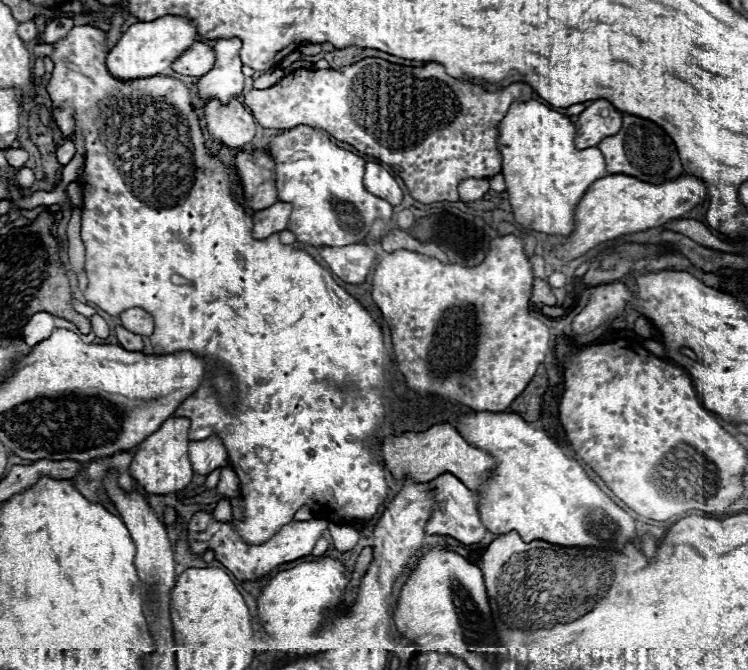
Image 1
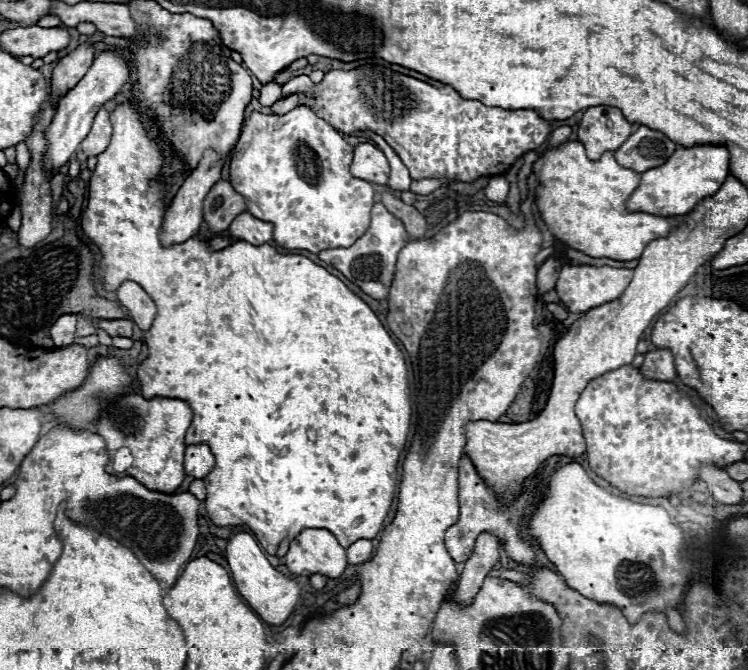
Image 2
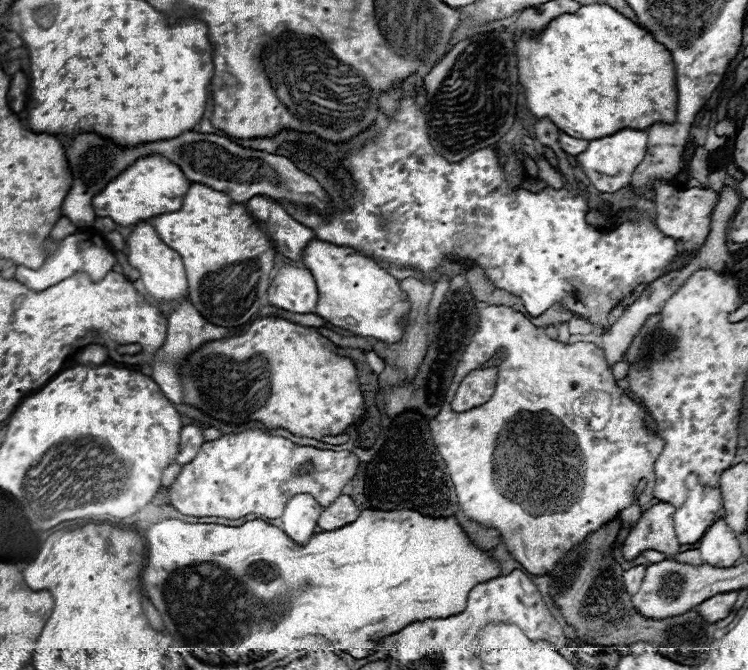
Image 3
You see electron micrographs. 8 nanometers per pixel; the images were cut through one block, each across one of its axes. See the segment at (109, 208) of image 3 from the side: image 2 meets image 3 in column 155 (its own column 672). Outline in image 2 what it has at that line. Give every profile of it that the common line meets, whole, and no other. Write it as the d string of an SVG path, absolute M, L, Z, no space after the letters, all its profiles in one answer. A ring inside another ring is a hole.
M692 146L678 148L666 164L640 174L640 186L628 198L628 210L644 210L646 214L682 216L690 212L702 198L712 196L728 176L730 154L724 146Z

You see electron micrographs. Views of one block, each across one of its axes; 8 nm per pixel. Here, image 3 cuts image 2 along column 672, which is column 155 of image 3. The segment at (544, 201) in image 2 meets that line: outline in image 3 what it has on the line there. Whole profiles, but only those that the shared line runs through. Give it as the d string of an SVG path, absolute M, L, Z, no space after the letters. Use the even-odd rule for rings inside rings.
M194 182L184 196L182 208L178 212L152 218L152 226L156 228L162 242L166 242L182 256L190 284L190 300L208 322L214 322L216 326L224 328L236 328L246 324L262 306L268 306L266 290L270 284L276 250L272 248L266 234L258 228L254 218L248 216L244 204L236 204L226 192L218 192L206 184Z

